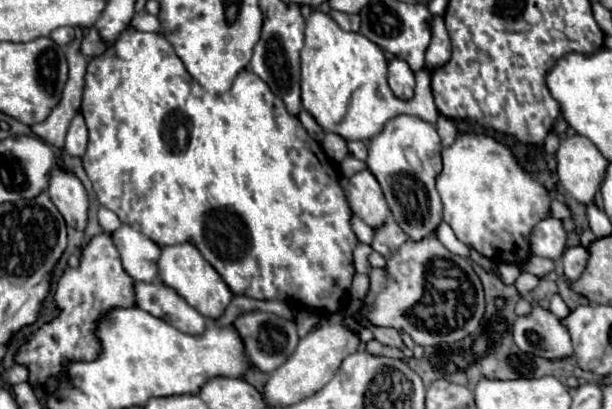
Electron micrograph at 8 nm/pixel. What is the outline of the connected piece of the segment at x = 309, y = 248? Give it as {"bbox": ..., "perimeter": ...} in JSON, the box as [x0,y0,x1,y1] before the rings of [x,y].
{"bbox":[81,27,357,313],"perimeter":[[[133,27],[125,29],[125,35],[117,39],[109,51],[93,57],[87,67],[85,75],[85,91],[83,91],[83,105],[81,113],[89,127],[89,145],[83,155],[83,167],[87,177],[93,183],[93,189],[103,207],[111,209],[121,223],[131,225],[133,229],[141,231],[145,237],[155,241],[159,247],[165,243],[193,243],[201,251],[201,255],[215,267],[221,279],[227,283],[233,295],[247,295],[251,299],[277,299],[277,301],[299,301],[299,305],[315,311],[333,313],[339,305],[347,305],[347,293],[351,289],[351,281],[355,275],[353,265],[353,249],[357,247],[357,237],[351,229],[351,209],[345,199],[343,187],[339,185],[337,167],[333,167],[331,159],[321,151],[321,145],[307,133],[301,121],[287,113],[285,103],[277,99],[265,81],[257,79],[253,71],[245,69],[237,75],[233,87],[223,95],[209,95],[187,71],[177,53],[173,51],[171,43],[161,33],[143,33]]]}

